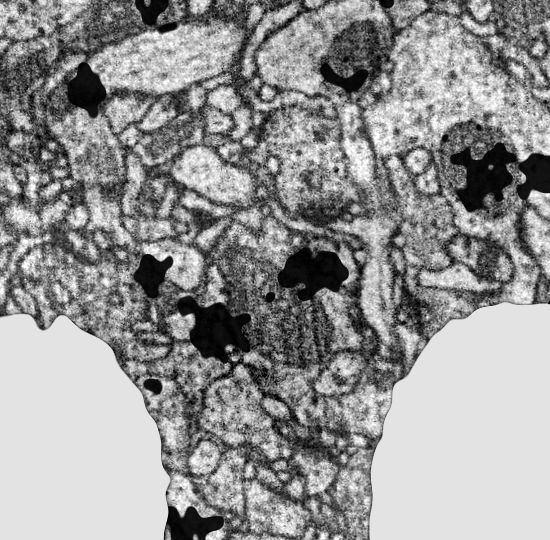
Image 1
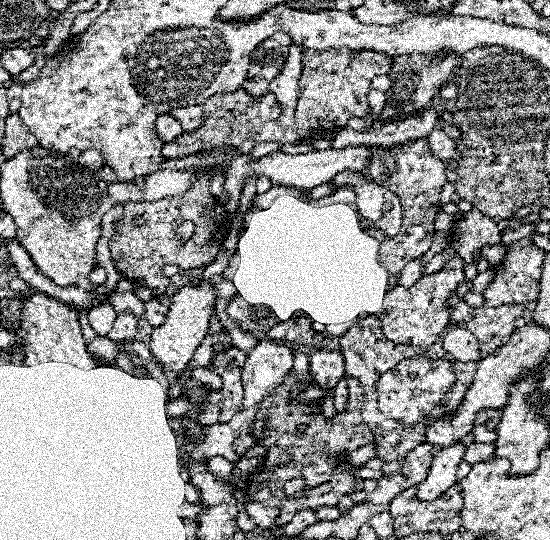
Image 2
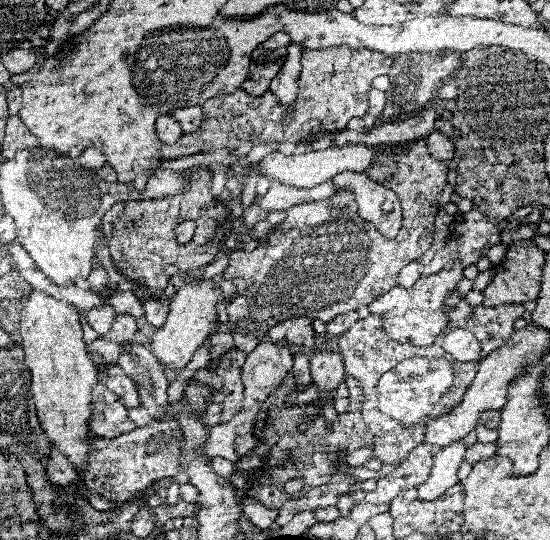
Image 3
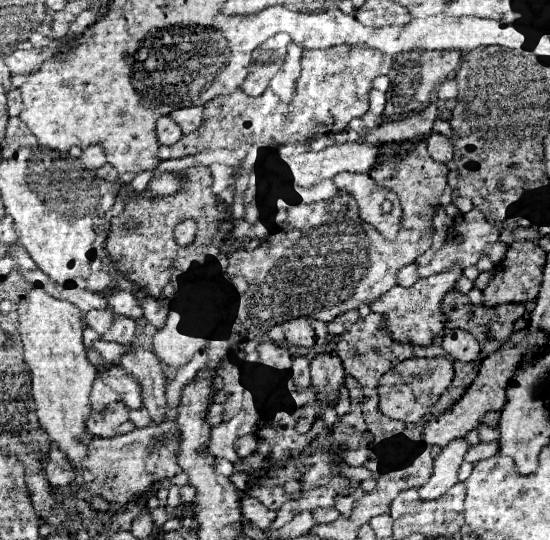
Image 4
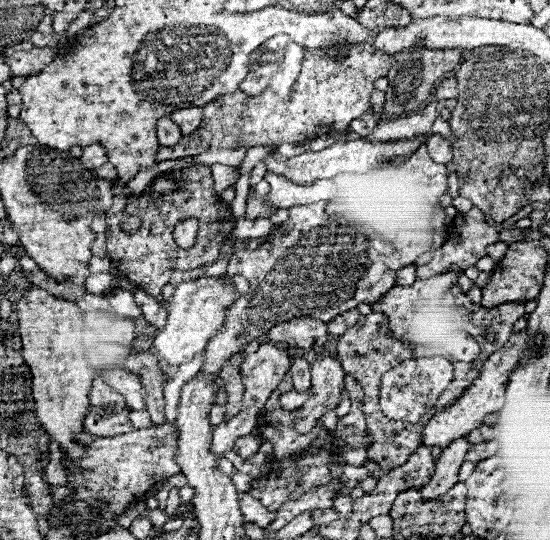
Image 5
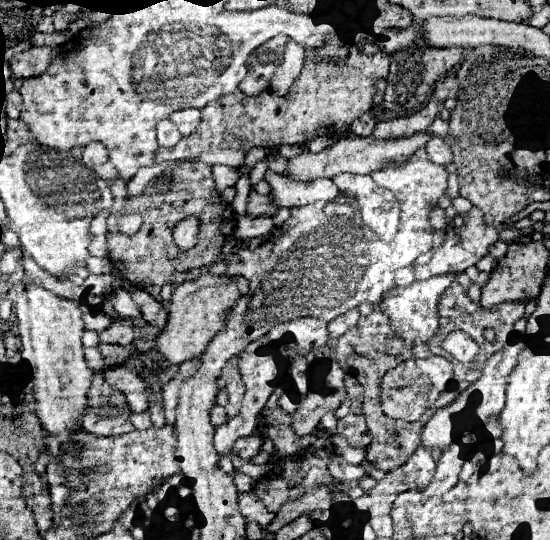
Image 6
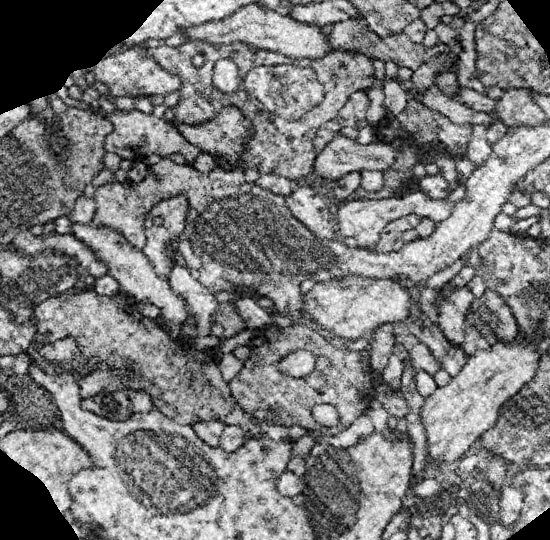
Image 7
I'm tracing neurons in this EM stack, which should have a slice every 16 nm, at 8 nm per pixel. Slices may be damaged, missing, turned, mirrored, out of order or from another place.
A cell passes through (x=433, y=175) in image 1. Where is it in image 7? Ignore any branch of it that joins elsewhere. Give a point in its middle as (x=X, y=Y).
(x=209, y=431)

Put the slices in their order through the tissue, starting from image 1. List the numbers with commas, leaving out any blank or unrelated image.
1, 2, 3, 4, 5, 6, 7

